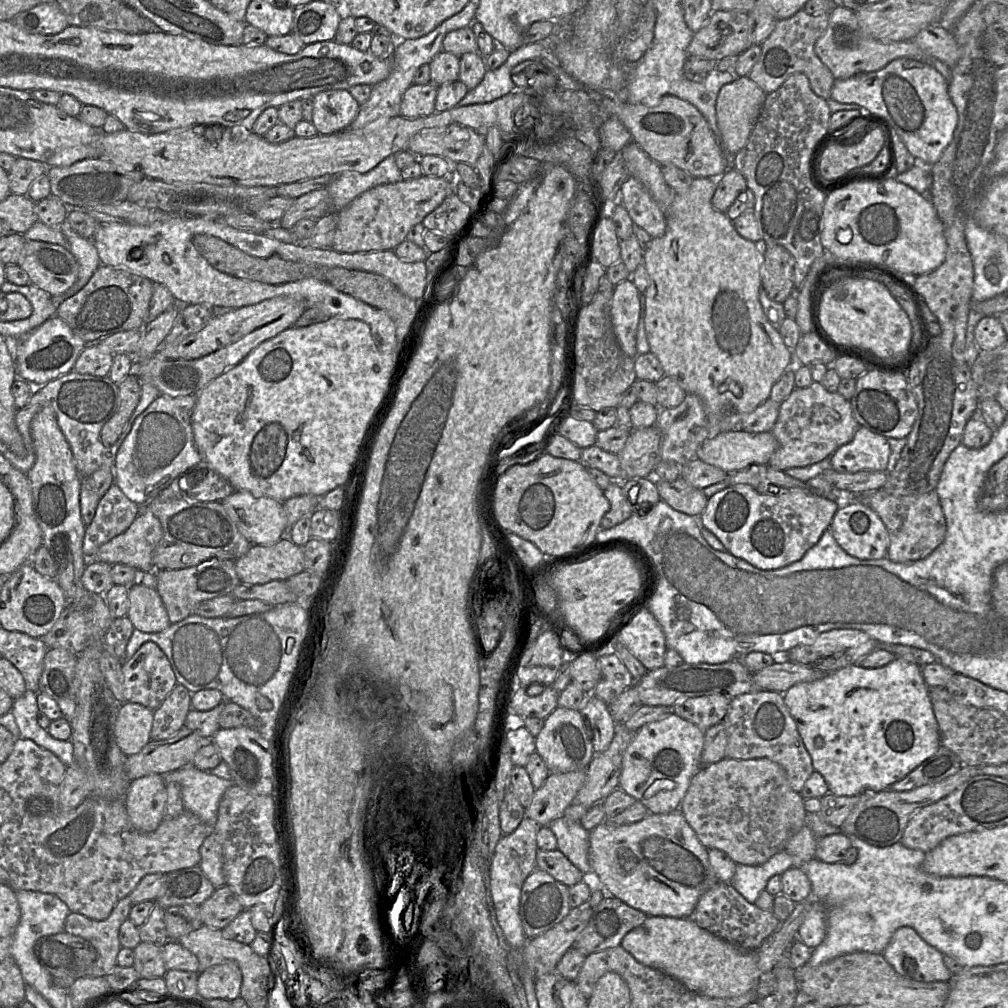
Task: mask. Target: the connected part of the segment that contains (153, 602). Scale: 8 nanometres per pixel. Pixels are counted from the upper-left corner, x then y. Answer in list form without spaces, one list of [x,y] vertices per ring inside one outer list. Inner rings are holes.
[[[132,585],[128,599],[127,617],[134,628],[146,633],[157,633],[169,627],[166,608],[155,588]]]

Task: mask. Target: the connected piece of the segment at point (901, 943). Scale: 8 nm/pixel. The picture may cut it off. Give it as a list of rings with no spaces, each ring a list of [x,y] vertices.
[[[909,926],[900,927],[895,931],[883,952],[883,956],[899,975],[915,981],[948,982],[953,975],[944,963],[943,954],[925,942]]]

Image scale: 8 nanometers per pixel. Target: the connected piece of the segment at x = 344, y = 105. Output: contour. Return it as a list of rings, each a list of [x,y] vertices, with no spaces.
[[[347,89],[319,92],[312,100],[311,122],[320,135],[348,128],[359,112],[360,105]]]

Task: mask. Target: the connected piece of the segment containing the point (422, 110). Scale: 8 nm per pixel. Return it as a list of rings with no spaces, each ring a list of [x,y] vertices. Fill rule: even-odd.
[[[432,82],[410,85],[403,94],[400,115],[406,118],[418,118],[434,113],[437,88],[438,86]]]

